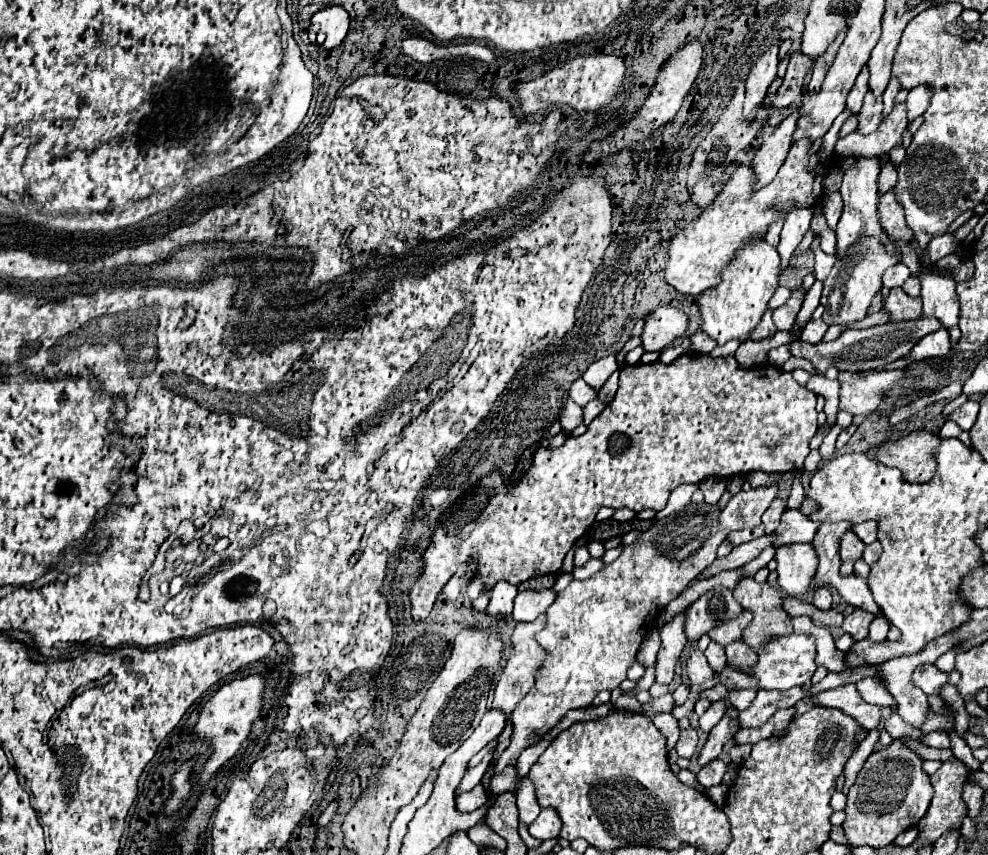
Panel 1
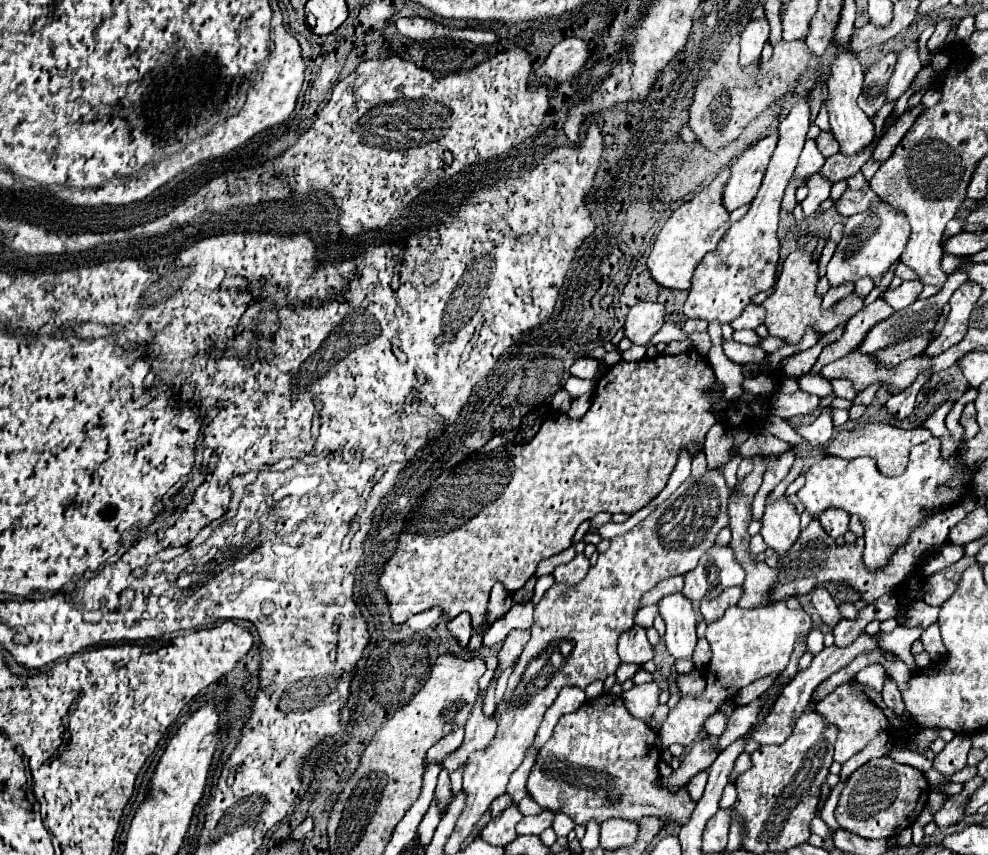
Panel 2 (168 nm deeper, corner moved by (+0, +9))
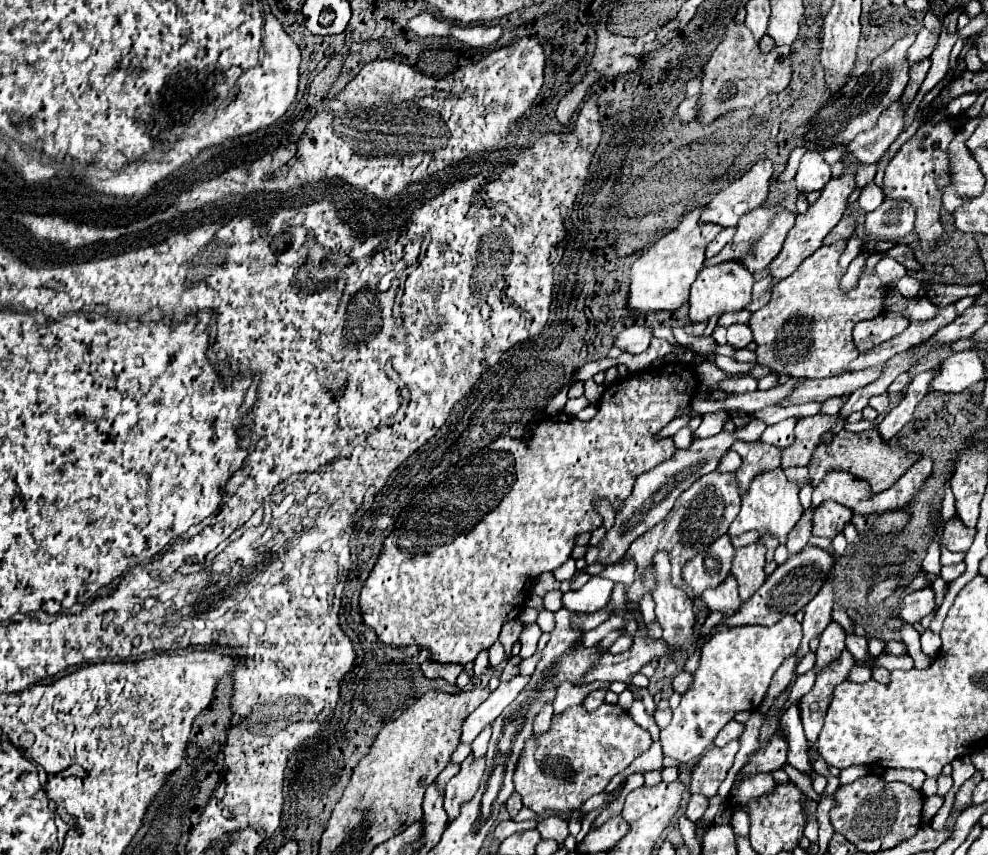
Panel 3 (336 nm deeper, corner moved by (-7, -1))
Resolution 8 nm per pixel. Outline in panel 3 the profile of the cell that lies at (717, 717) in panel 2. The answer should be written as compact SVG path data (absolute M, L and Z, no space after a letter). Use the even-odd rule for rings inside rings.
M730 720L730 722L718 732L718 736L716 736L716 740L714 740L714 746L724 746L724 744L728 744L730 740L740 738L742 732L744 732L744 724L740 724L740 722L736 722L736 720Z

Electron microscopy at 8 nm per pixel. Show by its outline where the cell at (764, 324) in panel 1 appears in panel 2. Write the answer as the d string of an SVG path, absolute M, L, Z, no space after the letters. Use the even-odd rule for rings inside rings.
M749 304L747 310L743 310L743 314L739 318L735 318L735 322L731 322L731 326L735 330L755 330L757 326L761 326L765 320L765 310L761 304Z

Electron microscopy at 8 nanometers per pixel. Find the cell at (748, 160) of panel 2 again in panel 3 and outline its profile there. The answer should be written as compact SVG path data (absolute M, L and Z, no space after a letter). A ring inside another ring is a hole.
M760 160L742 178L734 180L726 190L716 194L700 216L700 222L718 224L722 228L736 226L738 218L764 204L770 188L772 162Z

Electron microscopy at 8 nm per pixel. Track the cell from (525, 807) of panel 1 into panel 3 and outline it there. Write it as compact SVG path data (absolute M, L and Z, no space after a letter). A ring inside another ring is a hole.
M594 681L592 684L586 684L586 686L576 686L576 684L570 684L570 682L558 684L558 688L556 688L556 698L554 698L554 712L566 710L566 706L580 704L586 694L590 694L592 690L601 688L608 689L609 684L602 681Z

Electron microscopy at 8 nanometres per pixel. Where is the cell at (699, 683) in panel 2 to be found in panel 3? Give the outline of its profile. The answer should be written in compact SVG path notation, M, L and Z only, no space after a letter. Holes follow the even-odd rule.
M680 670L680 672L674 676L674 680L672 680L672 688L674 688L674 692L678 692L678 694L684 694L690 684L692 684L692 674L688 674L688 672L684 672L684 670Z

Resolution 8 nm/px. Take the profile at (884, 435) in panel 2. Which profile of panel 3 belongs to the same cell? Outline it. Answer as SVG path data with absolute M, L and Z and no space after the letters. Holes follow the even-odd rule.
M842 430L842 434L834 436L832 442L826 442L826 444L818 446L818 450L814 452L814 456L812 456L810 464L808 464L808 470L810 470L812 486L818 486L820 480L828 472L840 470L840 472L852 474L854 478L866 480L870 484L872 494L878 494L878 492L886 490L886 488L890 488L916 460L920 460L920 456L906 454L904 450L890 448L886 442L882 442L878 430L866 430L866 432L860 432L860 434Z

